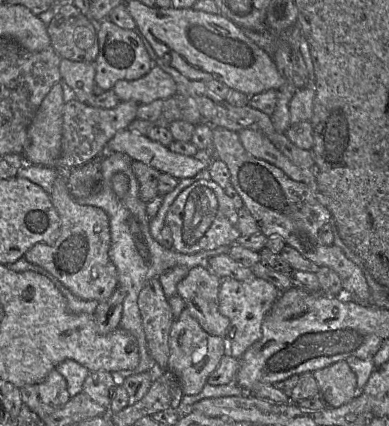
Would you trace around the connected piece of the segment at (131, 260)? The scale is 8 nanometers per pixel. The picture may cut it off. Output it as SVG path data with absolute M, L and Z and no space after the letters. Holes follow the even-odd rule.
M106 152L106 154L103 155L100 164L100 190L86 198L76 200L79 204L95 206L103 209L109 217L110 247L108 255L118 274L118 286L125 293L122 307L122 318L119 327L130 332L136 338L140 358L139 364L136 368L130 370L120 370L114 373L114 377L116 377L118 381L121 381L128 376L148 371L155 362L148 352L137 303L138 295L146 280L152 276L160 276L175 266L186 266L188 268L193 268L195 266L207 267L208 260L211 257L222 253L228 254L230 247L221 246L214 250L202 251L196 254L183 254L173 249L166 249L160 245L158 243L159 237L161 236L162 228L166 224L165 217L170 206L184 188L195 182L195 177L179 179L174 190L163 196L162 204L156 216L150 219L146 213L146 202L143 202L140 199L139 183L131 169L132 162L133 160L126 154L119 152ZM116 173L123 173L129 179L129 190L123 198L119 198L112 188L112 177ZM147 248L150 254L148 260Z

